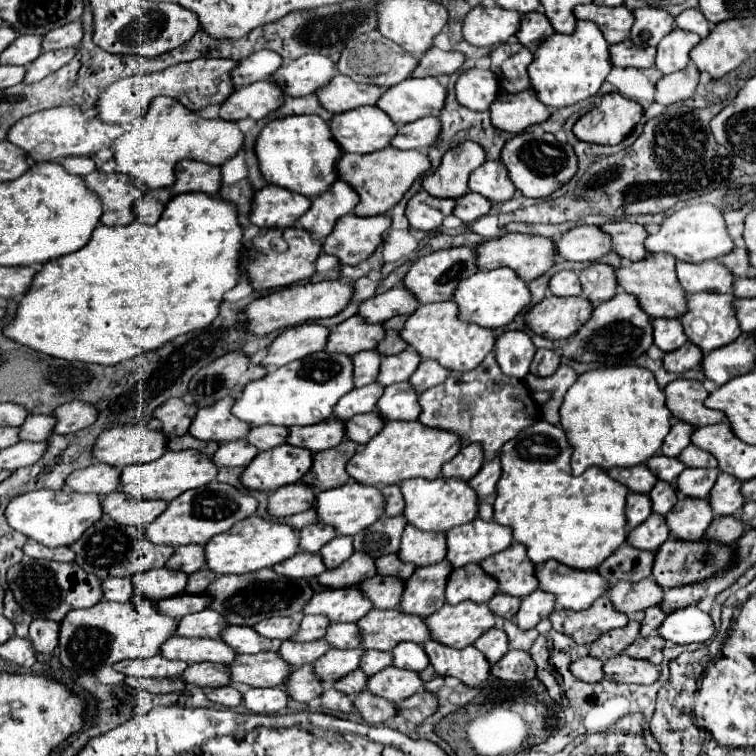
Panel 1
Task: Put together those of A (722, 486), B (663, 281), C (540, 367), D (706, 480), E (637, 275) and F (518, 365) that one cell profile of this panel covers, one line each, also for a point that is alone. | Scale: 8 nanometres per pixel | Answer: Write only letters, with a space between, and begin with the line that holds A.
A
B E
C
D
F

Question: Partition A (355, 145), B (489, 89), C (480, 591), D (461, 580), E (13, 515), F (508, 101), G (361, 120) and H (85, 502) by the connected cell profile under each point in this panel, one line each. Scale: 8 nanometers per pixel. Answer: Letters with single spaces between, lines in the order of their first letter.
A G
B
C D
E H
F

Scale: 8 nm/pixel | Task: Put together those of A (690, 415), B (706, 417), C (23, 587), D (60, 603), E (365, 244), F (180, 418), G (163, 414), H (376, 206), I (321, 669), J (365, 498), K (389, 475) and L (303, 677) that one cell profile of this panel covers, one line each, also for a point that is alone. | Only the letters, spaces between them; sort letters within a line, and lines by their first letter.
A B
C D
E
F G
H
I
J
K
L

